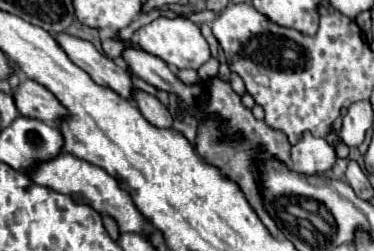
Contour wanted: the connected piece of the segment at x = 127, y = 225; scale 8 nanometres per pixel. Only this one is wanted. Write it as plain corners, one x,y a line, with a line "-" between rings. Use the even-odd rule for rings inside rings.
60,155
48,163
42,163
32,175
34,183
40,183
44,187
54,189
56,193
62,195
70,195
72,199
76,199
76,203
84,203
90,205
94,211
98,211
100,215
108,215
112,217
122,233
142,233
142,235
152,235
156,229
152,227
152,223
148,223
148,219
144,219
144,215
140,215
138,207
132,203
132,197
128,195
128,191
124,191
116,179
112,179
112,175
108,175
106,171
100,171
100,167
92,167
92,163
84,163
82,159
76,159
74,155

